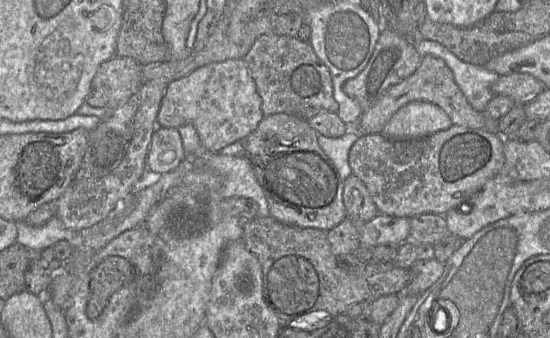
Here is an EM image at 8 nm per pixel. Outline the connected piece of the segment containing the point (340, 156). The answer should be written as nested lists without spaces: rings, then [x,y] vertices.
[[[348,129],[342,136],[337,138],[330,138],[321,134],[317,136],[320,147],[331,159],[343,181],[352,174],[348,160],[349,151],[361,136],[363,134],[359,132],[348,132]]]

